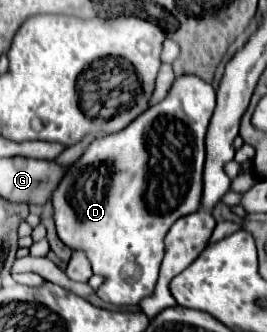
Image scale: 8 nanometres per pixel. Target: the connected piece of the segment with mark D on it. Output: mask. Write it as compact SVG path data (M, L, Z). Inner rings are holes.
M197 76L175 78L169 94L159 104L145 110L125 130L93 140L83 156L73 162L53 190L53 218L57 234L71 250L87 254L93 274L101 274L105 282L97 296L117 306L133 306L153 294L159 268L165 256L165 234L175 220L201 208L205 134L215 110L215 90Z

